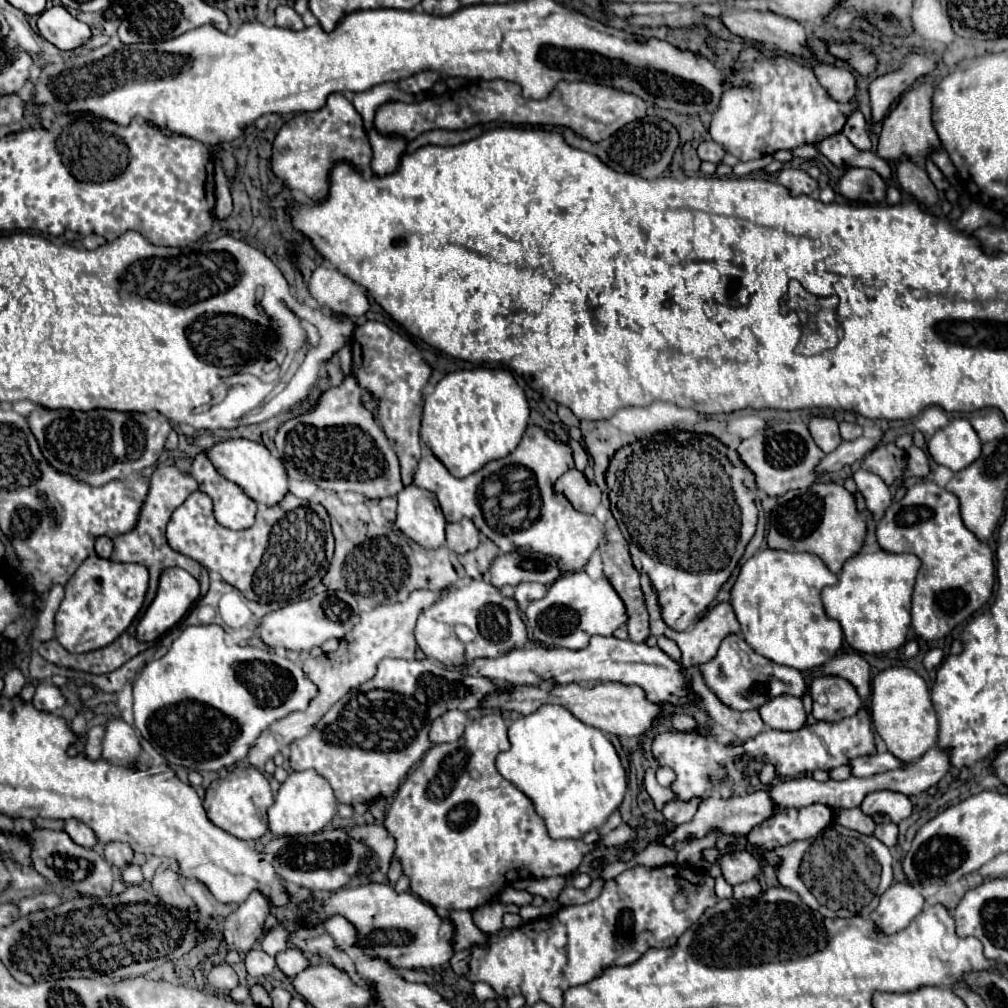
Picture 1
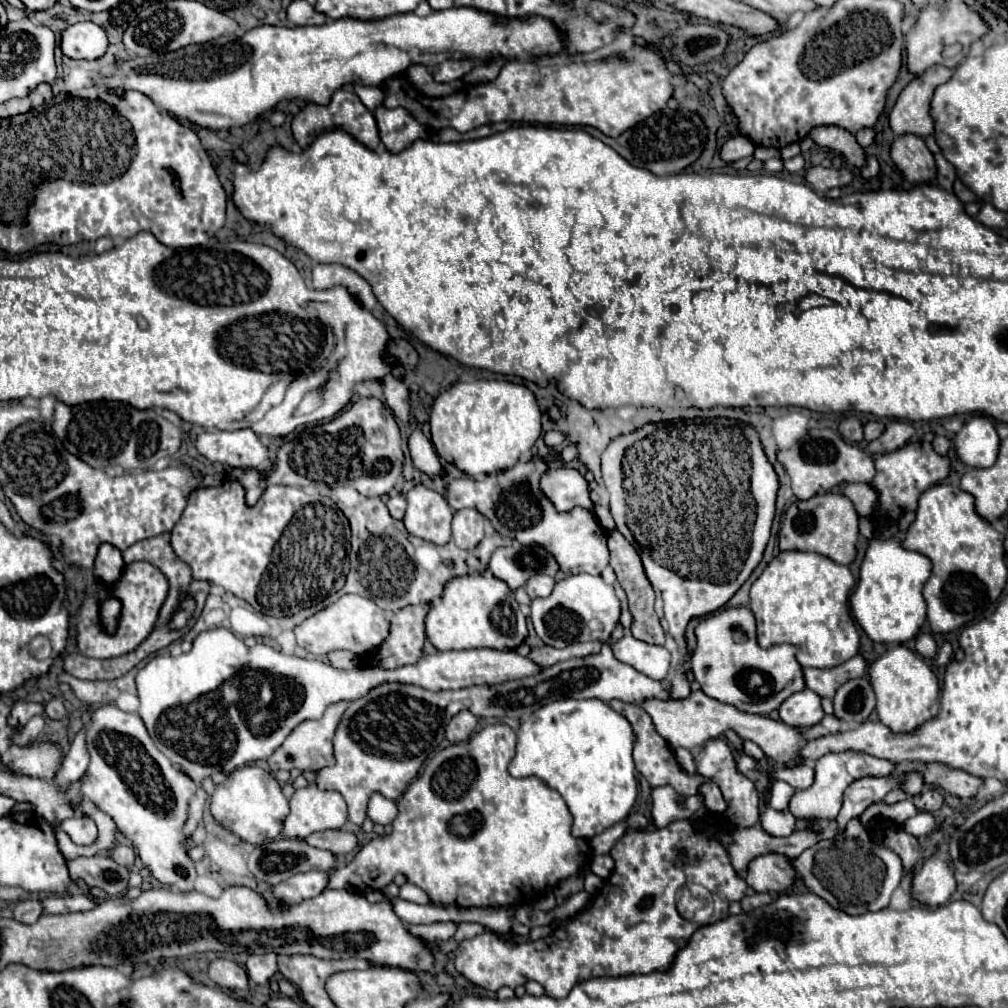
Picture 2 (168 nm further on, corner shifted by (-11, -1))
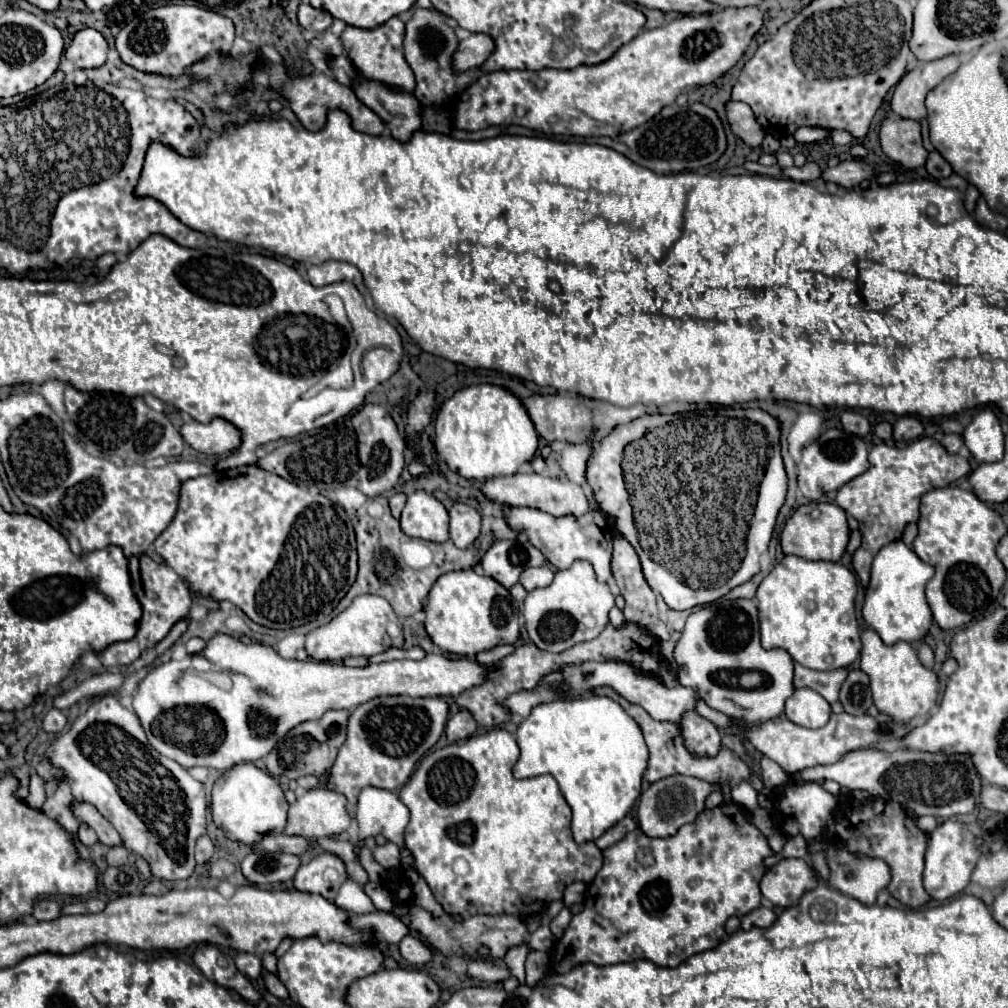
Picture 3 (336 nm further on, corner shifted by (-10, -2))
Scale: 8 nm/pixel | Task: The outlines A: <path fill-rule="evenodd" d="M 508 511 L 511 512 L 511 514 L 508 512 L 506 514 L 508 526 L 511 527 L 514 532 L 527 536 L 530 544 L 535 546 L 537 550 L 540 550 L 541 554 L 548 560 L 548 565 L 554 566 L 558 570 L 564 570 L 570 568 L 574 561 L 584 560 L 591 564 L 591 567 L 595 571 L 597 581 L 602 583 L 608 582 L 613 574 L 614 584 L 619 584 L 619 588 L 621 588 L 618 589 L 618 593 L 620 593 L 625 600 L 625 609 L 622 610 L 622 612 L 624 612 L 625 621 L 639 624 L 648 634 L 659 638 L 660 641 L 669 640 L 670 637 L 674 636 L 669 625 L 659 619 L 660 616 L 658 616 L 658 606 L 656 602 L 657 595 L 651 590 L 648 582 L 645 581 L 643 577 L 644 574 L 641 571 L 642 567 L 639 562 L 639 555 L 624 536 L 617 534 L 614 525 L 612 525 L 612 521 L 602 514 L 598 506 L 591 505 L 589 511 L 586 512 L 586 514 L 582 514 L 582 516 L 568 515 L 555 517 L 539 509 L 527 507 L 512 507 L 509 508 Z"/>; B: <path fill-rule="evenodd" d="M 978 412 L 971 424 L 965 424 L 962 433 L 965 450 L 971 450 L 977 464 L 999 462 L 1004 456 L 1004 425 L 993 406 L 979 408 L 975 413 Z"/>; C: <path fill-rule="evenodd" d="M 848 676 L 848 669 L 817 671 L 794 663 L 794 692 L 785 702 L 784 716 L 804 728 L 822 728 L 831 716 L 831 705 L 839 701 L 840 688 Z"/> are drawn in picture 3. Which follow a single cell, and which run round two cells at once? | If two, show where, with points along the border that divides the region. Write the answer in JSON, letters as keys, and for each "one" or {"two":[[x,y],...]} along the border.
{"A":{"two":[[617,534],[612,539],[610,559],[612,573]]},"B":"one","C":{"two":[[794,689],[810,687],[820,693],[830,703]]}}

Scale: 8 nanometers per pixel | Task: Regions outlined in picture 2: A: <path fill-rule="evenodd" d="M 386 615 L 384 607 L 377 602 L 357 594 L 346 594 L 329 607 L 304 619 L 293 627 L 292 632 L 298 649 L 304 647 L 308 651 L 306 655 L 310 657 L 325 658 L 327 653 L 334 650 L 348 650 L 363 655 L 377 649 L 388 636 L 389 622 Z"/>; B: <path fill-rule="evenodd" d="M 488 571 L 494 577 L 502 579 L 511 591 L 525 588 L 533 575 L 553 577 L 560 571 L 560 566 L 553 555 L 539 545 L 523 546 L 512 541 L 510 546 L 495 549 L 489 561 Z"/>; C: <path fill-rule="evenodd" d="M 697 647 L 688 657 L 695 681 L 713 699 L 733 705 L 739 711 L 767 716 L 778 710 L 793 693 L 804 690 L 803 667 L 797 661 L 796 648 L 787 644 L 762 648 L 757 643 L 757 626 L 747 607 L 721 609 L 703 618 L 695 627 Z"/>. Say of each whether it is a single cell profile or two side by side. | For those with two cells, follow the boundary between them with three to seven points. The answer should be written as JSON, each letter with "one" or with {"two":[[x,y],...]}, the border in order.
{"A":"one","B":"one","C":"one"}

